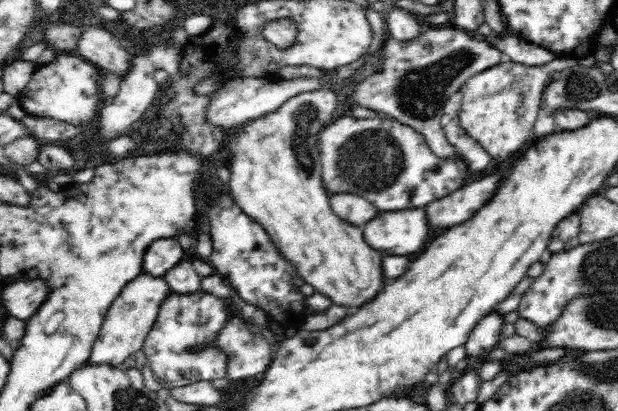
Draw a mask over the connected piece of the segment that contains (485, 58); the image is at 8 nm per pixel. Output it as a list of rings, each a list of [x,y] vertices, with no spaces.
[[[422,23],[423,35],[414,41],[395,41],[386,35],[383,47],[383,70],[363,79],[352,101],[370,114],[387,115],[423,135],[428,147],[439,160],[457,157],[456,150],[446,141],[440,127],[444,103],[473,75],[500,63],[505,58],[500,50],[478,35],[470,35],[456,27],[437,27]]]

